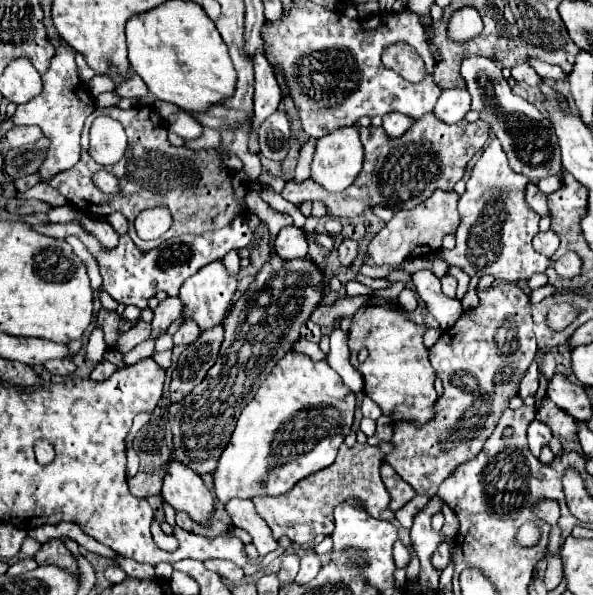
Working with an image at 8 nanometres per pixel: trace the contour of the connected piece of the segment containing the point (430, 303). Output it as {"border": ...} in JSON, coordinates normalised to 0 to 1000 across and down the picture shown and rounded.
{"border":[[[708,454],[695,464],[695,474],[702,481],[702,491],[722,524],[739,538],[745,555],[762,551],[769,545],[772,531],[782,524],[779,511],[769,501],[755,501],[742,487],[742,471],[725,454]]]}

